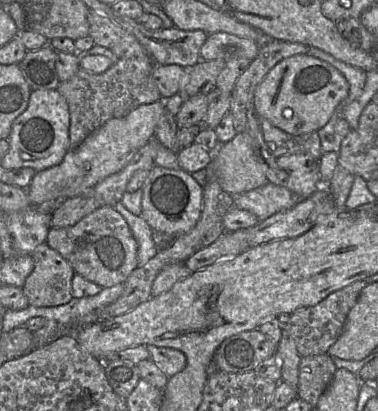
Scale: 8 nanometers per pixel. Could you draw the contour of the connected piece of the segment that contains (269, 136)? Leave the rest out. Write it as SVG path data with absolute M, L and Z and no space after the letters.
M258 119L265 144L273 157L304 154L319 161L323 152L317 131L302 135L292 135L275 127L267 119Z

